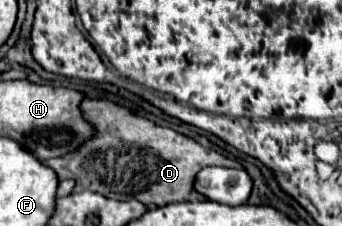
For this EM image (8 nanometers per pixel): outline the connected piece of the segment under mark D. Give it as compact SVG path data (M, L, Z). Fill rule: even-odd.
M84 98L80 104L84 120L94 126L94 136L78 146L74 152L42 162L52 168L58 180L76 180L74 192L98 192L114 200L138 200L148 208L166 206L172 202L194 202L204 200L194 192L192 184L202 166L232 166L240 168L238 162L224 158L218 152L202 148L198 142L162 128L146 118L134 116L130 110L98 98Z

